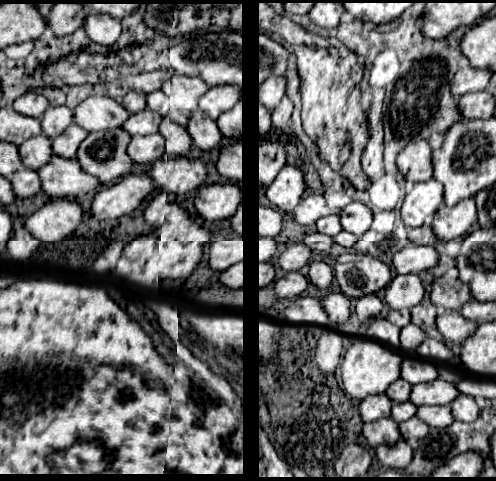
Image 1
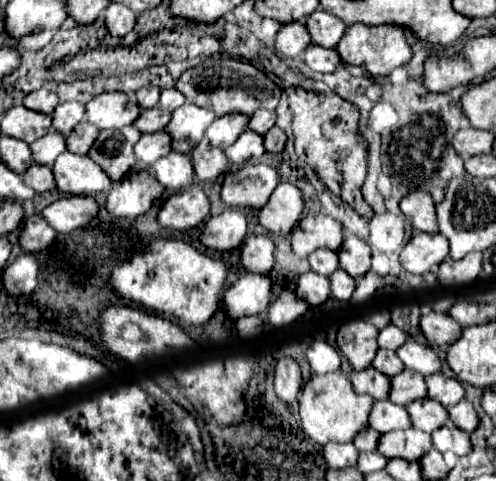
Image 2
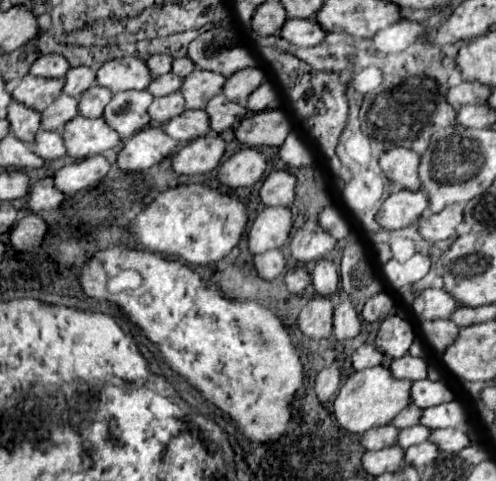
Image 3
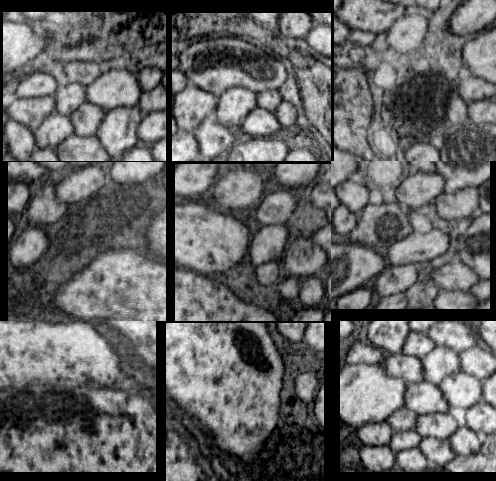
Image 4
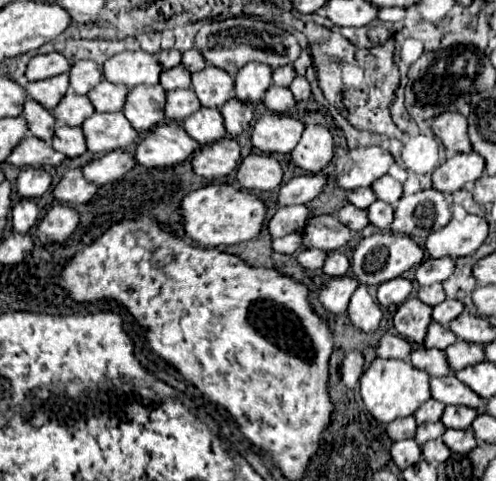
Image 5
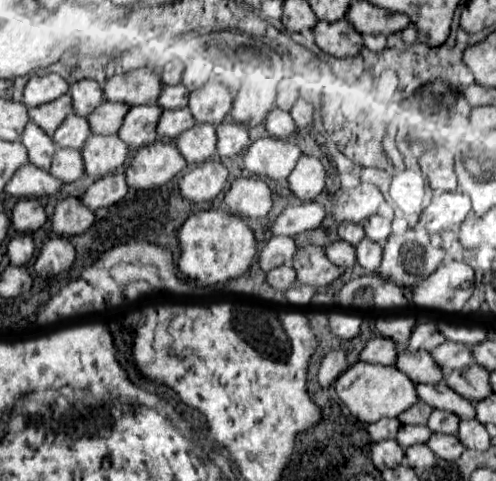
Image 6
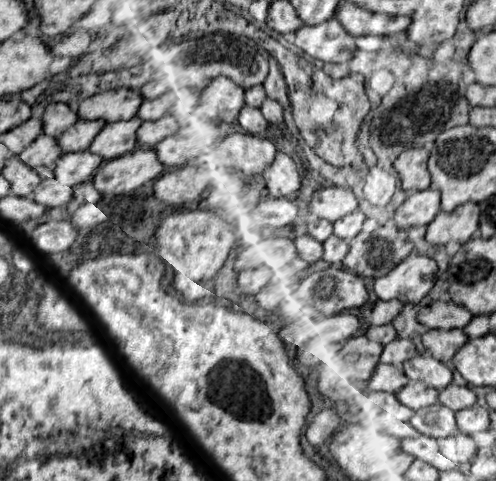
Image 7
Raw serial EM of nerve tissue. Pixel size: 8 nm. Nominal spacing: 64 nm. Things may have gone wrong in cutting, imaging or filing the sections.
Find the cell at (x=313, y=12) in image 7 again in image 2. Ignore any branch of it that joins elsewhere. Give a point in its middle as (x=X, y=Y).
(x=325, y=30)

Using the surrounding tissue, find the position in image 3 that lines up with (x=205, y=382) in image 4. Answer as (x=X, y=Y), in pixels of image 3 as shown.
(x=218, y=377)

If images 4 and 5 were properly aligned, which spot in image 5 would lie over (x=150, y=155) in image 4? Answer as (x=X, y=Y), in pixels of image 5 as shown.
(x=178, y=132)

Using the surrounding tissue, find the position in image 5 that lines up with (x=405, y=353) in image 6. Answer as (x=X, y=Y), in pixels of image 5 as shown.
(x=423, y=350)

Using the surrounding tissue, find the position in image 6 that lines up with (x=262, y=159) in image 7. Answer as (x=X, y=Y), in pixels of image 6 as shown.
(x=293, y=162)

